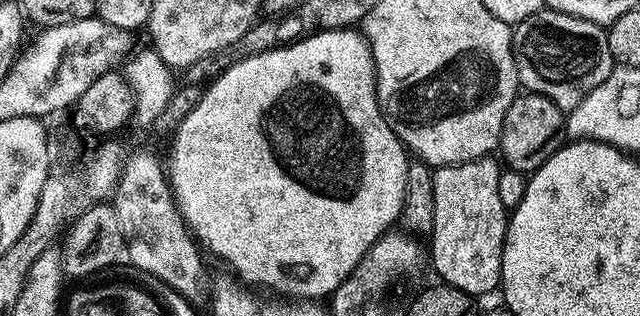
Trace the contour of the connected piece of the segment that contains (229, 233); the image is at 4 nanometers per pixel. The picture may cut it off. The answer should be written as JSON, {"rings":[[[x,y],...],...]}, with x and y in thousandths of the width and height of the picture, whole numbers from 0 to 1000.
{"rings":[[[544,89],[539,95],[500,95],[497,108],[484,108],[481,120],[470,120],[466,133],[453,139],[439,139],[430,158],[420,165],[408,165],[408,177],[389,177],[383,190],[377,190],[370,203],[364,203],[341,247],[334,250],[319,282],[314,316],[308,329],[308,342],[302,342],[302,354],[295,354],[295,367],[289,367],[289,380],[272,415],[273,456],[267,468],[267,525],[264,513],[264,573],[273,620],[275,642],[281,677],[286,680],[288,703],[292,706],[300,744],[313,769],[320,766],[333,794],[358,823],[359,835],[373,861],[375,883],[386,883],[414,905],[420,905],[427,918],[439,918],[441,934],[453,937],[461,949],[505,949],[505,940],[522,934],[522,924],[534,892],[552,861],[552,848],[558,848],[561,826],[570,810],[570,797],[577,797],[577,785],[583,785],[583,772],[591,753],[598,750],[613,725],[611,715],[625,699],[630,674],[630,636],[633,633],[633,557],[636,554],[636,528],[639,522],[639,487],[630,459],[630,446],[619,430],[614,405],[608,405],[608,392],[602,380],[602,367],[595,354],[592,323],[586,313],[586,196],[580,184],[580,152],[573,139],[572,120],[559,92]]]}

